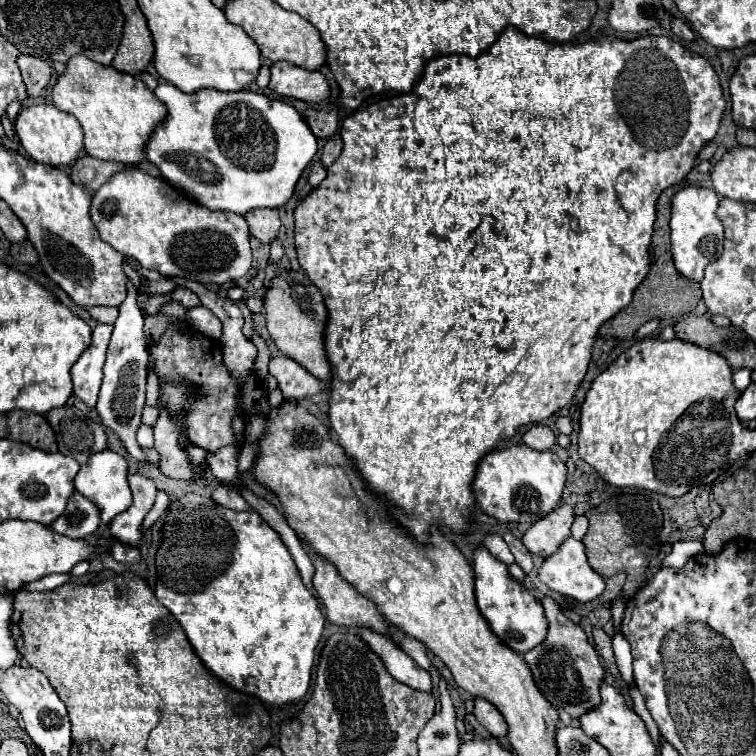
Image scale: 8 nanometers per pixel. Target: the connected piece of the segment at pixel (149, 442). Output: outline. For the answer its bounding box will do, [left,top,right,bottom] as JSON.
[137,425,153,449]

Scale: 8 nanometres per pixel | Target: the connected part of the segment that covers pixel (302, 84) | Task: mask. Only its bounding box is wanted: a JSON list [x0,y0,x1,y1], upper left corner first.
[269,61,329,103]

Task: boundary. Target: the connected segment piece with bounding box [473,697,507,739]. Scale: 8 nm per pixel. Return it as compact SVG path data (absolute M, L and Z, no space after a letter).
M475 699L475 711L473 715L477 717L477 721L495 737L503 739L507 735L507 721L505 717L487 701L487 699Z

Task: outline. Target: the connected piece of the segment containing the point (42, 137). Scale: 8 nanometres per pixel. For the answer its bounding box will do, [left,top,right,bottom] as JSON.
[15,103,83,167]

